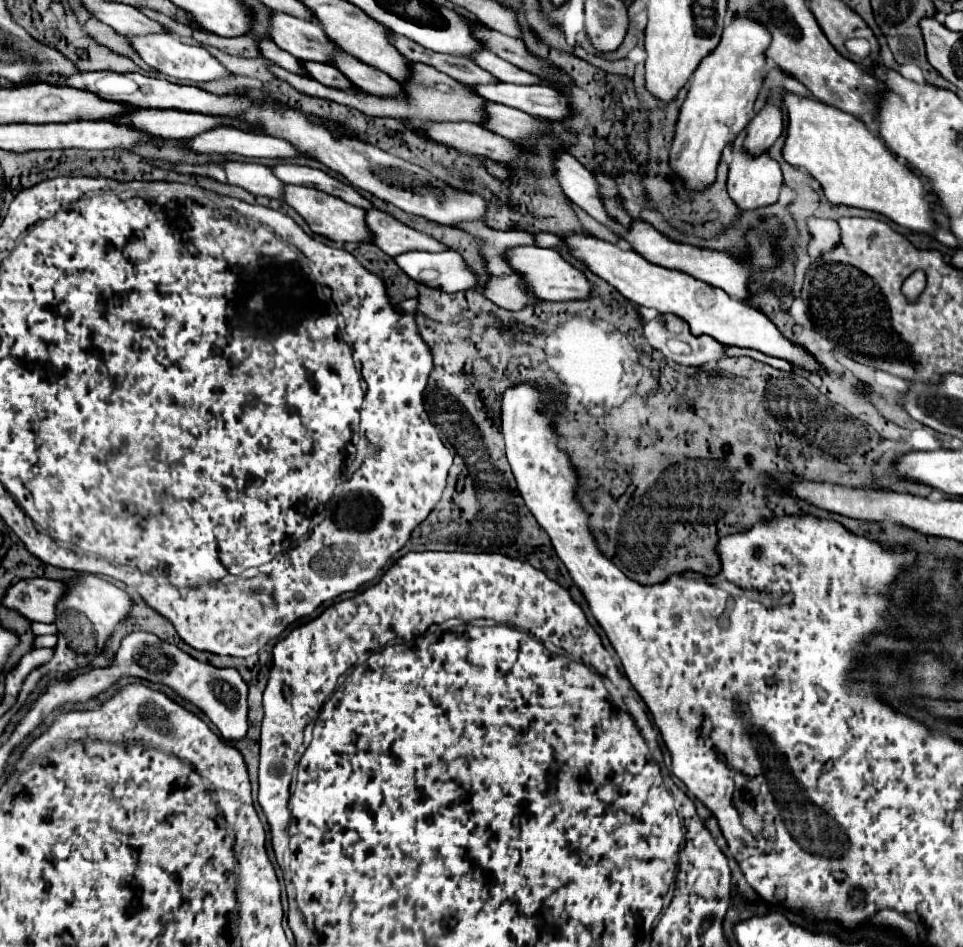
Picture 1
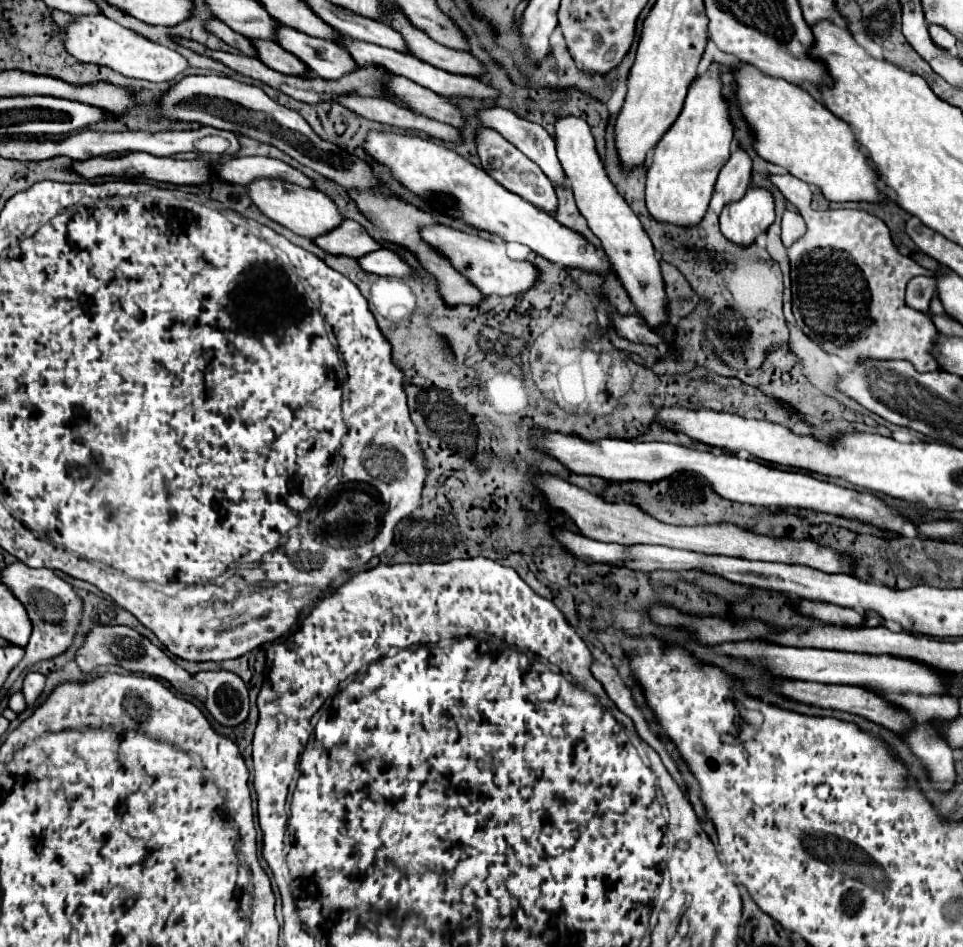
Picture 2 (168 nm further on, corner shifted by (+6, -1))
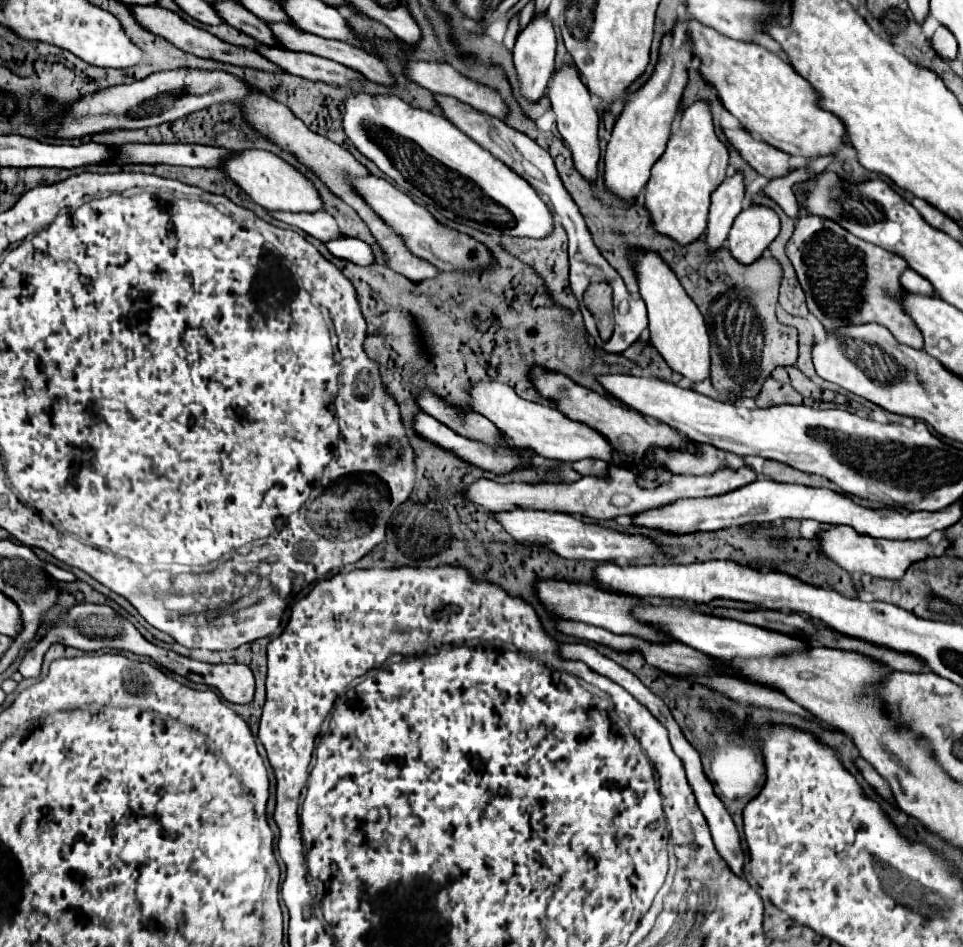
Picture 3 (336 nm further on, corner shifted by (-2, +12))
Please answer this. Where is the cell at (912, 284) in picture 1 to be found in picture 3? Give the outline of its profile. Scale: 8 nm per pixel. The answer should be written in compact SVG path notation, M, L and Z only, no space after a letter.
M907 268L907 272L901 276L901 286L909 292L915 292L915 294L925 294L925 296L933 296L933 288L929 286L927 280L919 278L917 272L913 272L911 268Z

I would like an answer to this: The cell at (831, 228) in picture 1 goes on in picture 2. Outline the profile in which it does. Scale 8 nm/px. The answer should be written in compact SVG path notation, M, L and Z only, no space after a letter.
M785 211L783 215L783 245L789 247L797 237L805 235L805 219L797 211Z

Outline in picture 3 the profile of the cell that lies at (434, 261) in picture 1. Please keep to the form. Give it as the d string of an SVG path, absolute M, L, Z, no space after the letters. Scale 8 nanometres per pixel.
M337 238L337 240L325 242L325 246L339 260L347 260L347 262L353 262L357 266L373 264L371 246L367 246L365 242L361 242L357 238Z

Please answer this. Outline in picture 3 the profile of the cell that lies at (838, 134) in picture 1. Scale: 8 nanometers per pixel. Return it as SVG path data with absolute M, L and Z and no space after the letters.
M697 20L687 24L687 36L693 56L701 60L699 72L703 80L717 90L725 110L729 110L755 138L791 156L817 158L839 150L845 134L841 120L817 106L817 92L777 54L759 44L729 40L729 36L721 36Z

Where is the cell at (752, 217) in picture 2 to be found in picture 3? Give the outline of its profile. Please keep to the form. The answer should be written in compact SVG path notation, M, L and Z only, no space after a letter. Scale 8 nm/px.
M749 206L743 210L727 238L727 250L739 264L759 260L779 234L779 218L771 208Z

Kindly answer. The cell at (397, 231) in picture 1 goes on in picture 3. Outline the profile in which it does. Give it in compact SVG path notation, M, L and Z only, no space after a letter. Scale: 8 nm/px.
M321 210L321 212L269 212L269 214L275 220L295 226L321 242L341 238L335 218L331 218L325 210Z

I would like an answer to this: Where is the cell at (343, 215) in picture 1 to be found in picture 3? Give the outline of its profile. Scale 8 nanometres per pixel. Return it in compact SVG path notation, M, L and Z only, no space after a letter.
M241 150L225 158L219 166L255 204L267 210L289 210L289 212L317 212L323 208L315 186L293 166L267 150Z

